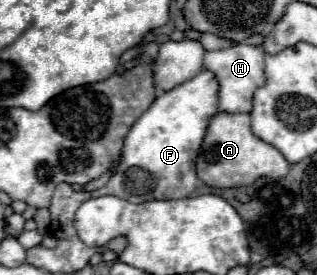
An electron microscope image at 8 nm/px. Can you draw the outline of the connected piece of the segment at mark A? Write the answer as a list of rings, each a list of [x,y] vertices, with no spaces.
[[[217,113],[207,127],[205,141],[197,157],[197,177],[211,187],[245,187],[259,177],[281,179],[289,173],[289,163],[273,145],[261,141],[251,131],[251,119],[245,113]]]

